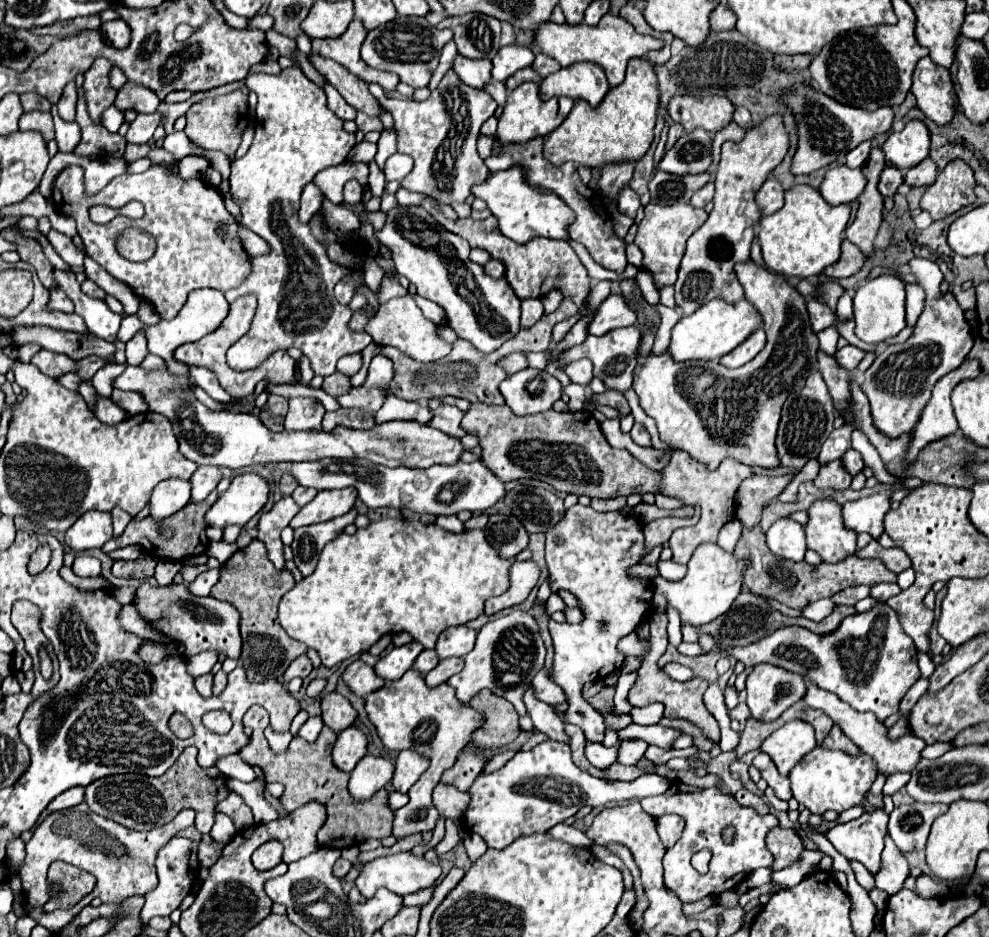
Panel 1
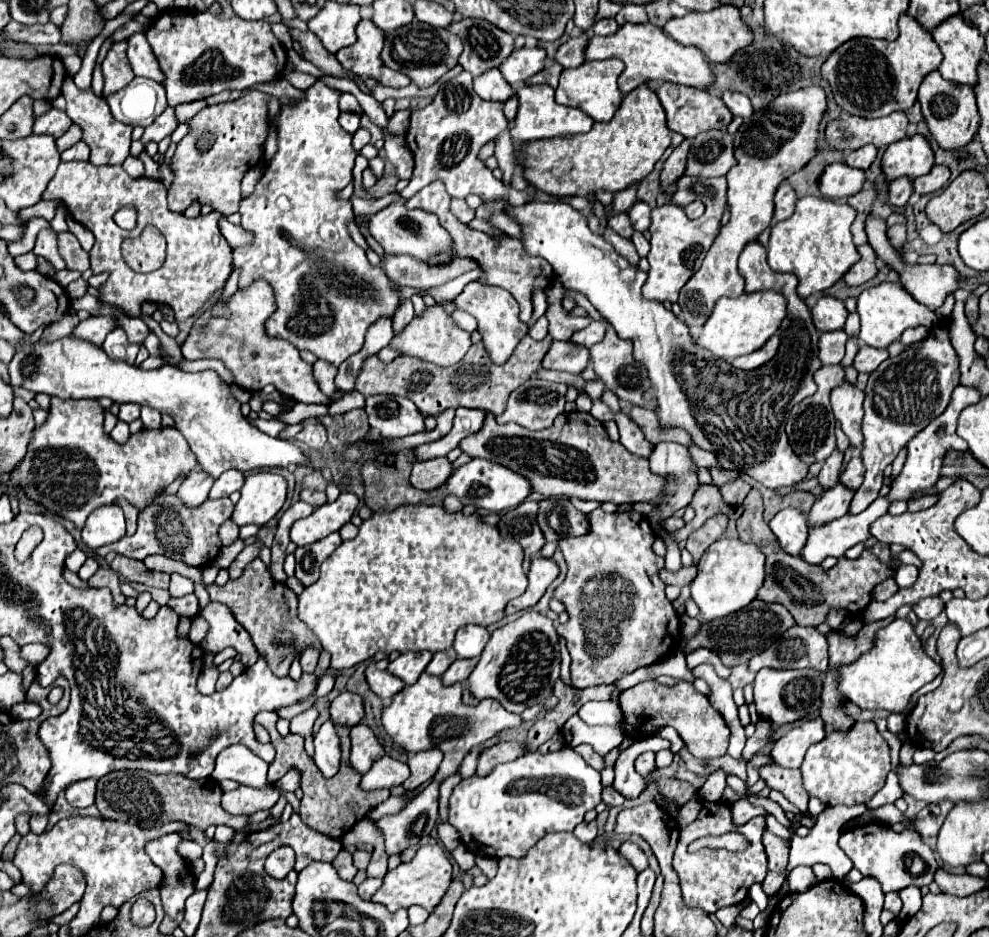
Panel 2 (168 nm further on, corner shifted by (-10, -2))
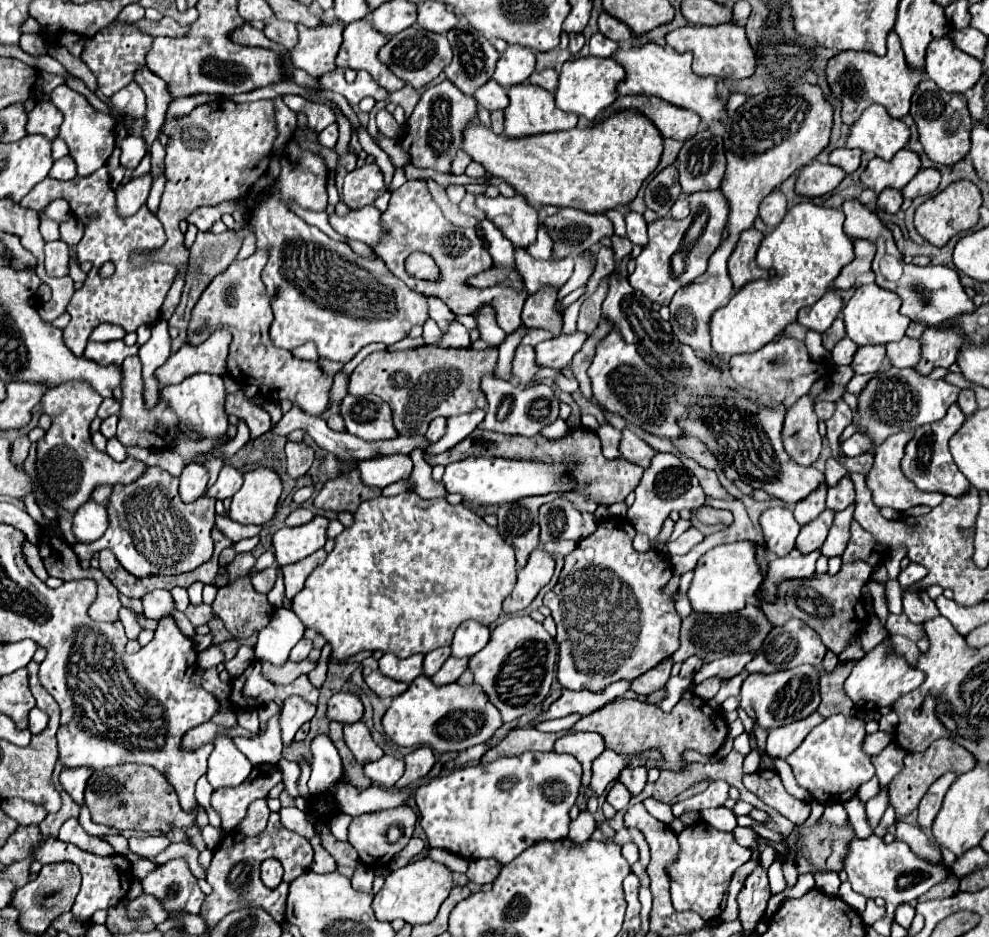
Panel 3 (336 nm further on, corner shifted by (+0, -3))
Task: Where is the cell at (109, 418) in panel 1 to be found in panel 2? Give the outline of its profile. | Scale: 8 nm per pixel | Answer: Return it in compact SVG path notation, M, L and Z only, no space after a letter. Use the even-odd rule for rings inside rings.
M117 422L113 432L109 434L115 442L125 442L129 438L129 424L127 422Z

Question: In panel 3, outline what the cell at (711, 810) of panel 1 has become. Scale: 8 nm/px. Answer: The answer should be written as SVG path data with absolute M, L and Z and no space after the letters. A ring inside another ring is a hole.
M699 821L679 833L679 857L669 867L671 877L671 901L675 911L695 911L705 921L717 919L725 909L725 893L729 889L731 877L751 859L751 851L737 845L731 833L717 831L715 827Z

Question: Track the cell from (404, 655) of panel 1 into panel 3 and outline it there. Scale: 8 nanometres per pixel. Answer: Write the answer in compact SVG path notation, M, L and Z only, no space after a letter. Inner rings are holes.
M383 653L383 657L379 659L379 671L395 681L411 683L417 675L423 673L423 655L399 659L393 653Z

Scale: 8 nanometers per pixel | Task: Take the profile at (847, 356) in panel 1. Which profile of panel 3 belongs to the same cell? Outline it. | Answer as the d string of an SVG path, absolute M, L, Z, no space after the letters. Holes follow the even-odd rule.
M865 345L859 347L853 359L853 371L855 373L875 373L885 359L885 347L883 345Z

